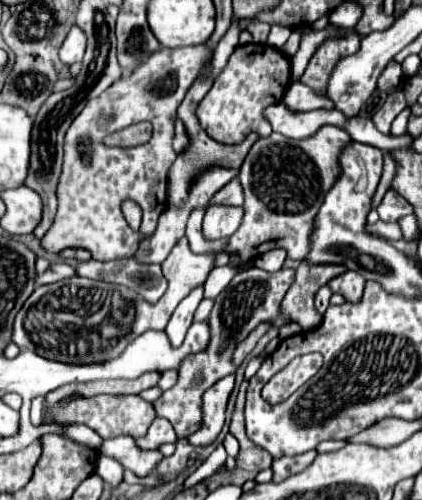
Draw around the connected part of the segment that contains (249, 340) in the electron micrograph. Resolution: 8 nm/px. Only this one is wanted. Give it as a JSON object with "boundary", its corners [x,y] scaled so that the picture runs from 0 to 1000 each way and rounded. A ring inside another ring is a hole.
{"boundary":[[[618,644],[618,648],[614,648],[614,652],[609,652],[609,656],[604,656],[604,660],[600,660],[581,680],[576,680],[576,684],[562,688],[562,696],[557,696],[557,704],[552,704],[552,716],[547,716],[557,732],[566,732],[566,728],[576,724],[576,716],[581,716],[581,712],[604,696],[609,680],[614,680],[614,676],[618,676],[618,672],[623,672],[642,652],[647,652],[642,644]]]}

